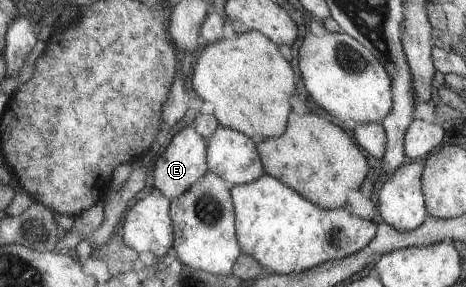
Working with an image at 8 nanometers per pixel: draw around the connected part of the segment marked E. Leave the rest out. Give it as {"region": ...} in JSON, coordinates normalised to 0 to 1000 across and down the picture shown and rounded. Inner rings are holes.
{"region":[[[395,443],[382,453],[352,516],[348,537],[339,537],[326,585],[326,641],[356,690],[384,686],[399,669],[436,613],[444,592],[444,502],[446,488],[423,463],[416,443]]]}

